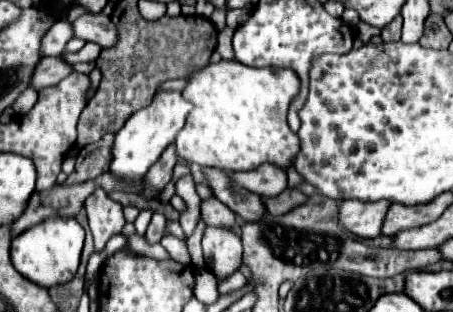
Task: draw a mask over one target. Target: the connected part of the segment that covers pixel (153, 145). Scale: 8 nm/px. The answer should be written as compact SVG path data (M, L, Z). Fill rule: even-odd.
M159 92L155 94L153 102L147 108L141 108L131 114L131 118L125 122L125 126L115 134L113 142L113 160L109 166L109 172L123 184L133 186L139 182L147 170L161 158L163 150L175 142L175 136L185 124L185 118L193 104L181 96L181 92Z

